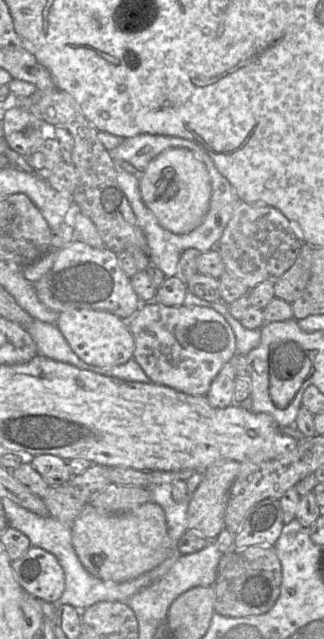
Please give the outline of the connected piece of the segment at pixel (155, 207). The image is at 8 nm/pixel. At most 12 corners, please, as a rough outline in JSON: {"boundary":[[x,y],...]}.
{"boundary":[[169,148],[139,175],[164,229],[188,234],[210,206],[206,165]]}

